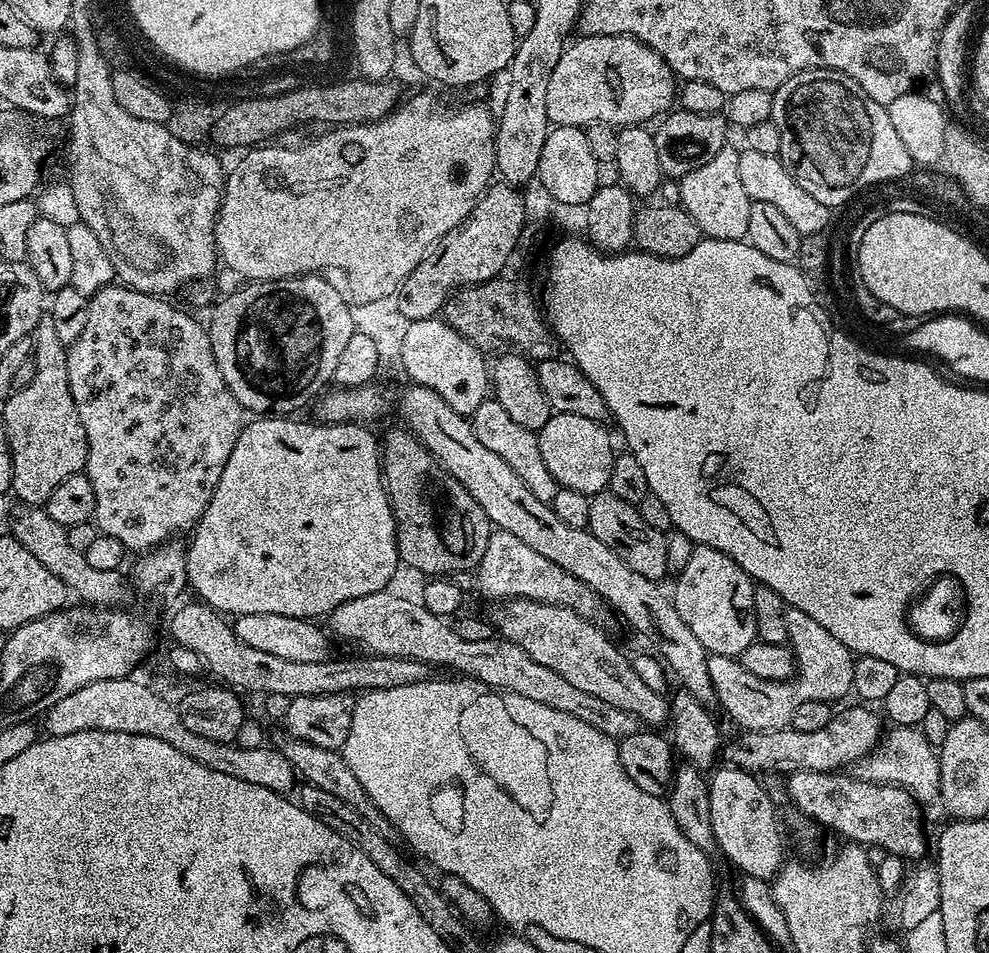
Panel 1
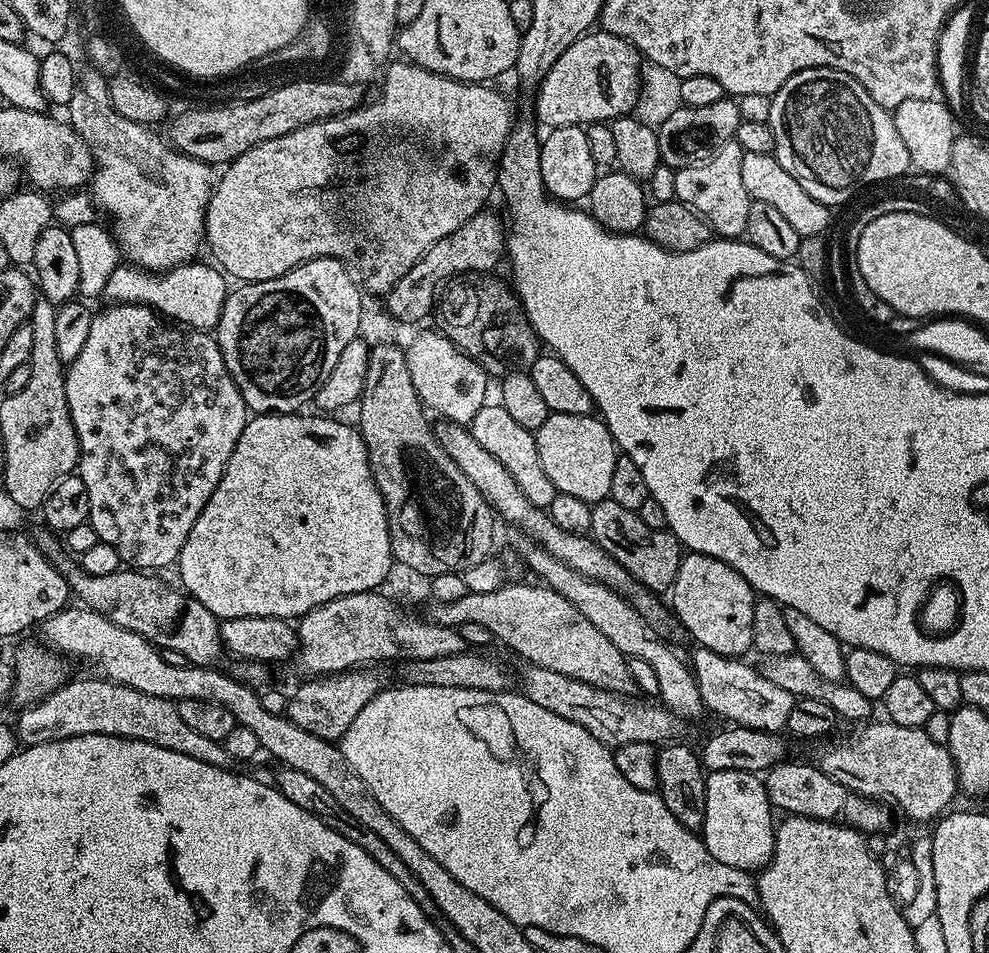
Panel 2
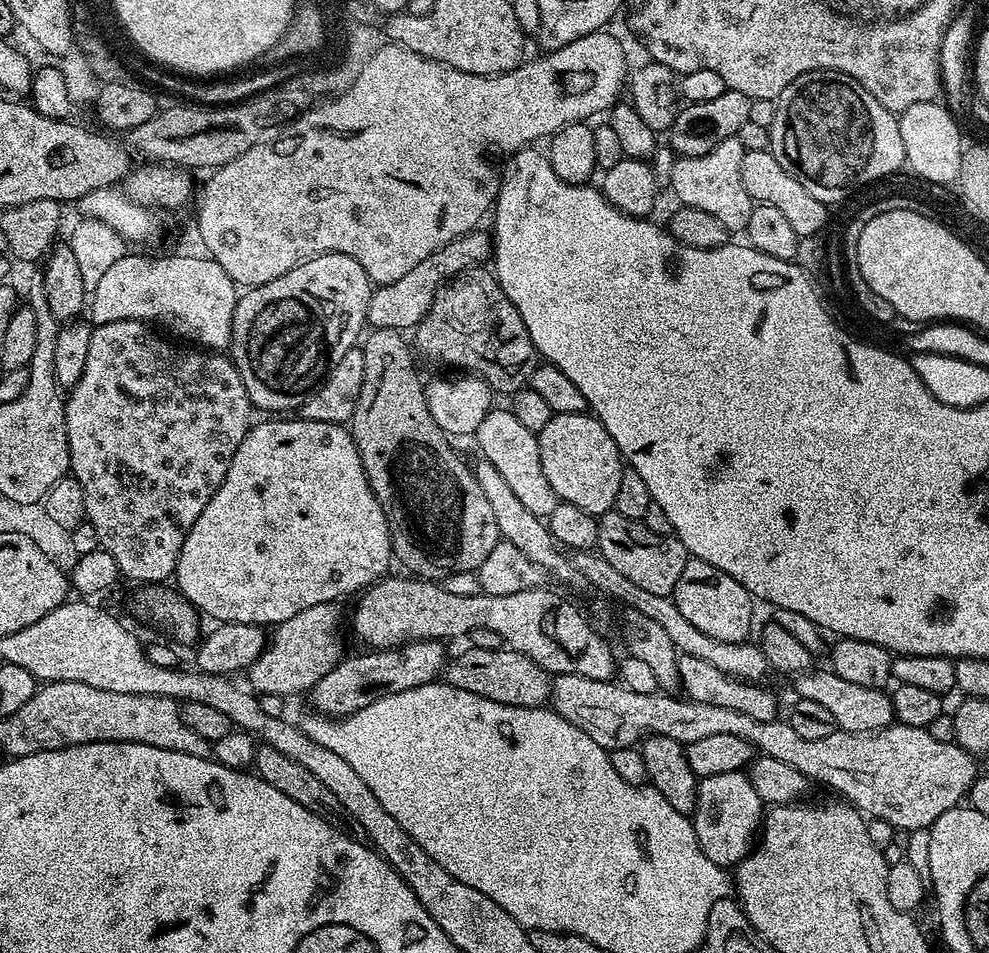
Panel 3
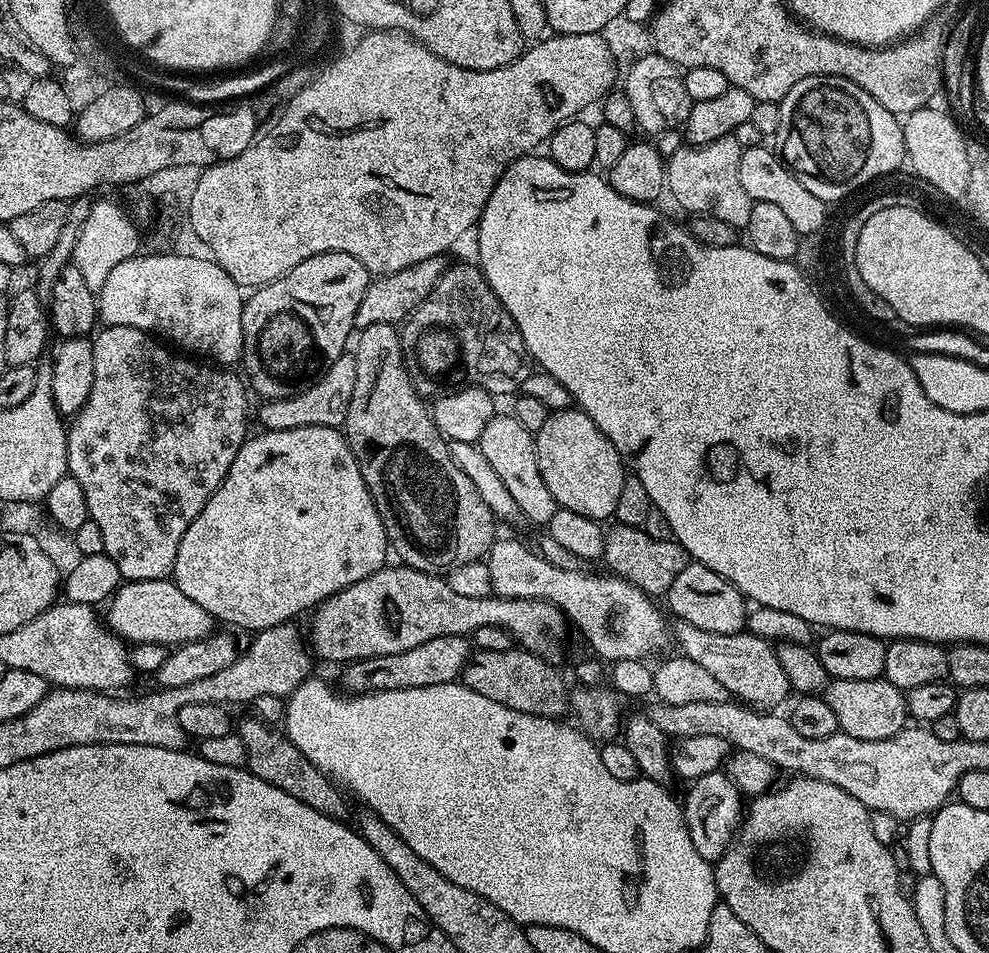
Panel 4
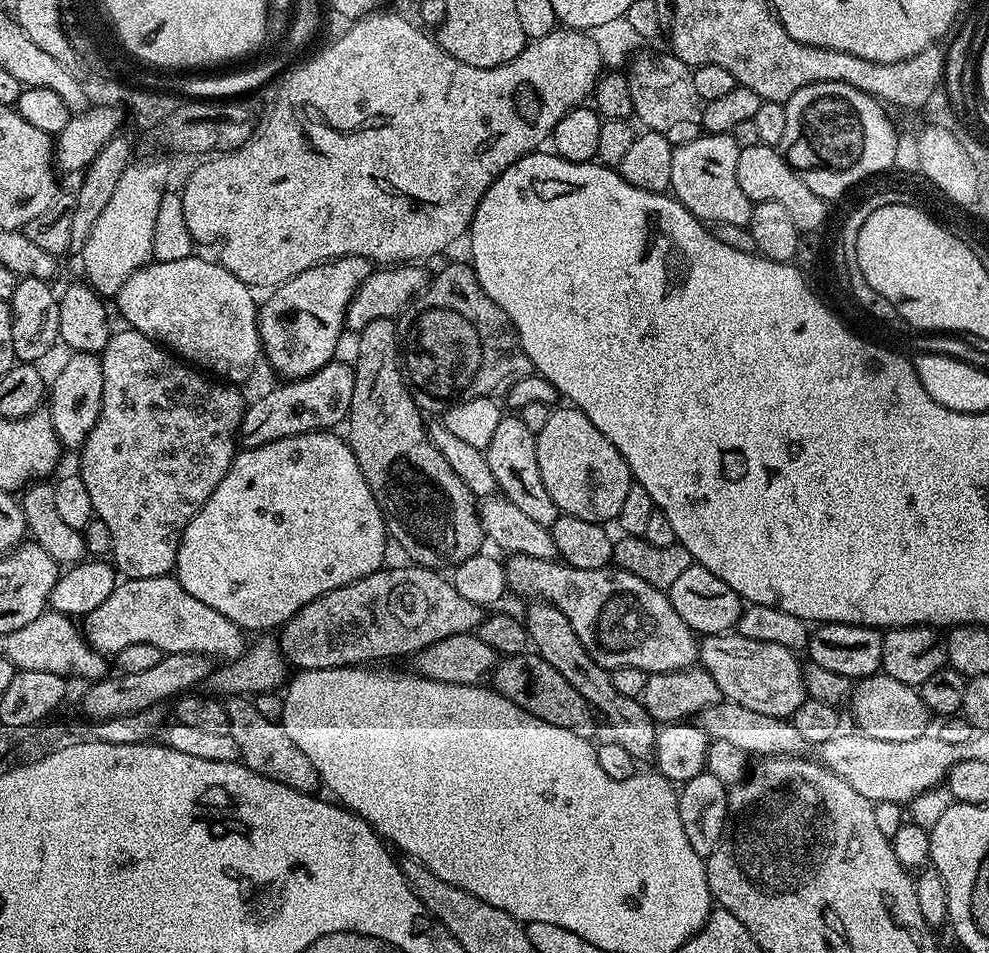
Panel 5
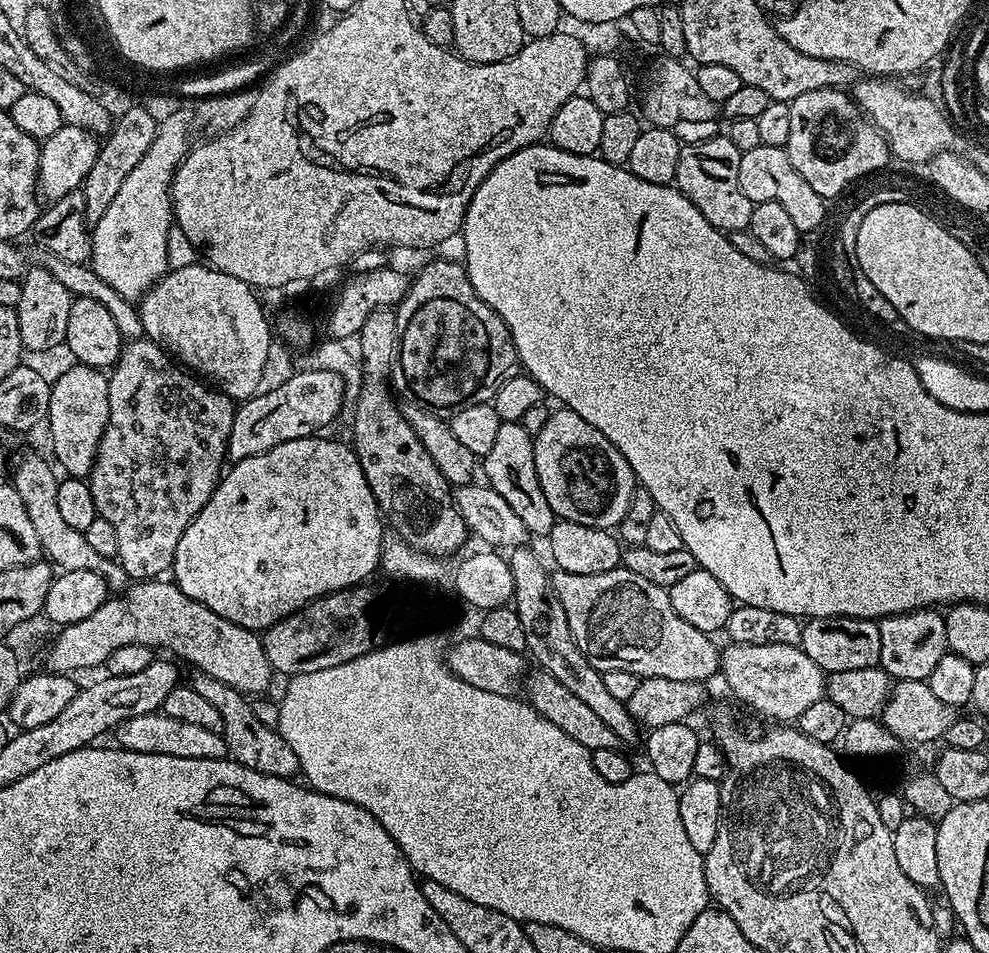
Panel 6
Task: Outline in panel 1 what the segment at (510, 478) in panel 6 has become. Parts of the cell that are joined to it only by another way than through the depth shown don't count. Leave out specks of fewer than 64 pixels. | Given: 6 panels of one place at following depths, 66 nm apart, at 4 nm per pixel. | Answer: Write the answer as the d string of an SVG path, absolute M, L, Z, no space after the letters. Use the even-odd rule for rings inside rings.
M494 398L484 400L482 406L472 412L470 419L474 426L474 434L478 434L482 446L487 446L493 454L498 454L498 458L502 458L502 462L506 462L506 466L510 466L510 470L514 470L514 474L518 474L518 478L526 482L526 490L530 490L530 494L534 494L538 502L551 504L558 485L554 474L550 474L550 469L546 467L546 462L542 462L537 433L519 422L514 422L509 412Z

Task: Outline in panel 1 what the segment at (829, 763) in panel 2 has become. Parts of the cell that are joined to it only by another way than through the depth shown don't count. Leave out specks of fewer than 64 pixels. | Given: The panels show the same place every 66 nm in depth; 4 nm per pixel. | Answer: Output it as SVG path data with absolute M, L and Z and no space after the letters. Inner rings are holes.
M889 727L881 735L879 744L856 761L854 772L859 779L869 780L875 784L899 784L917 800L935 801L940 794L940 757L937 749L920 733L919 727Z

